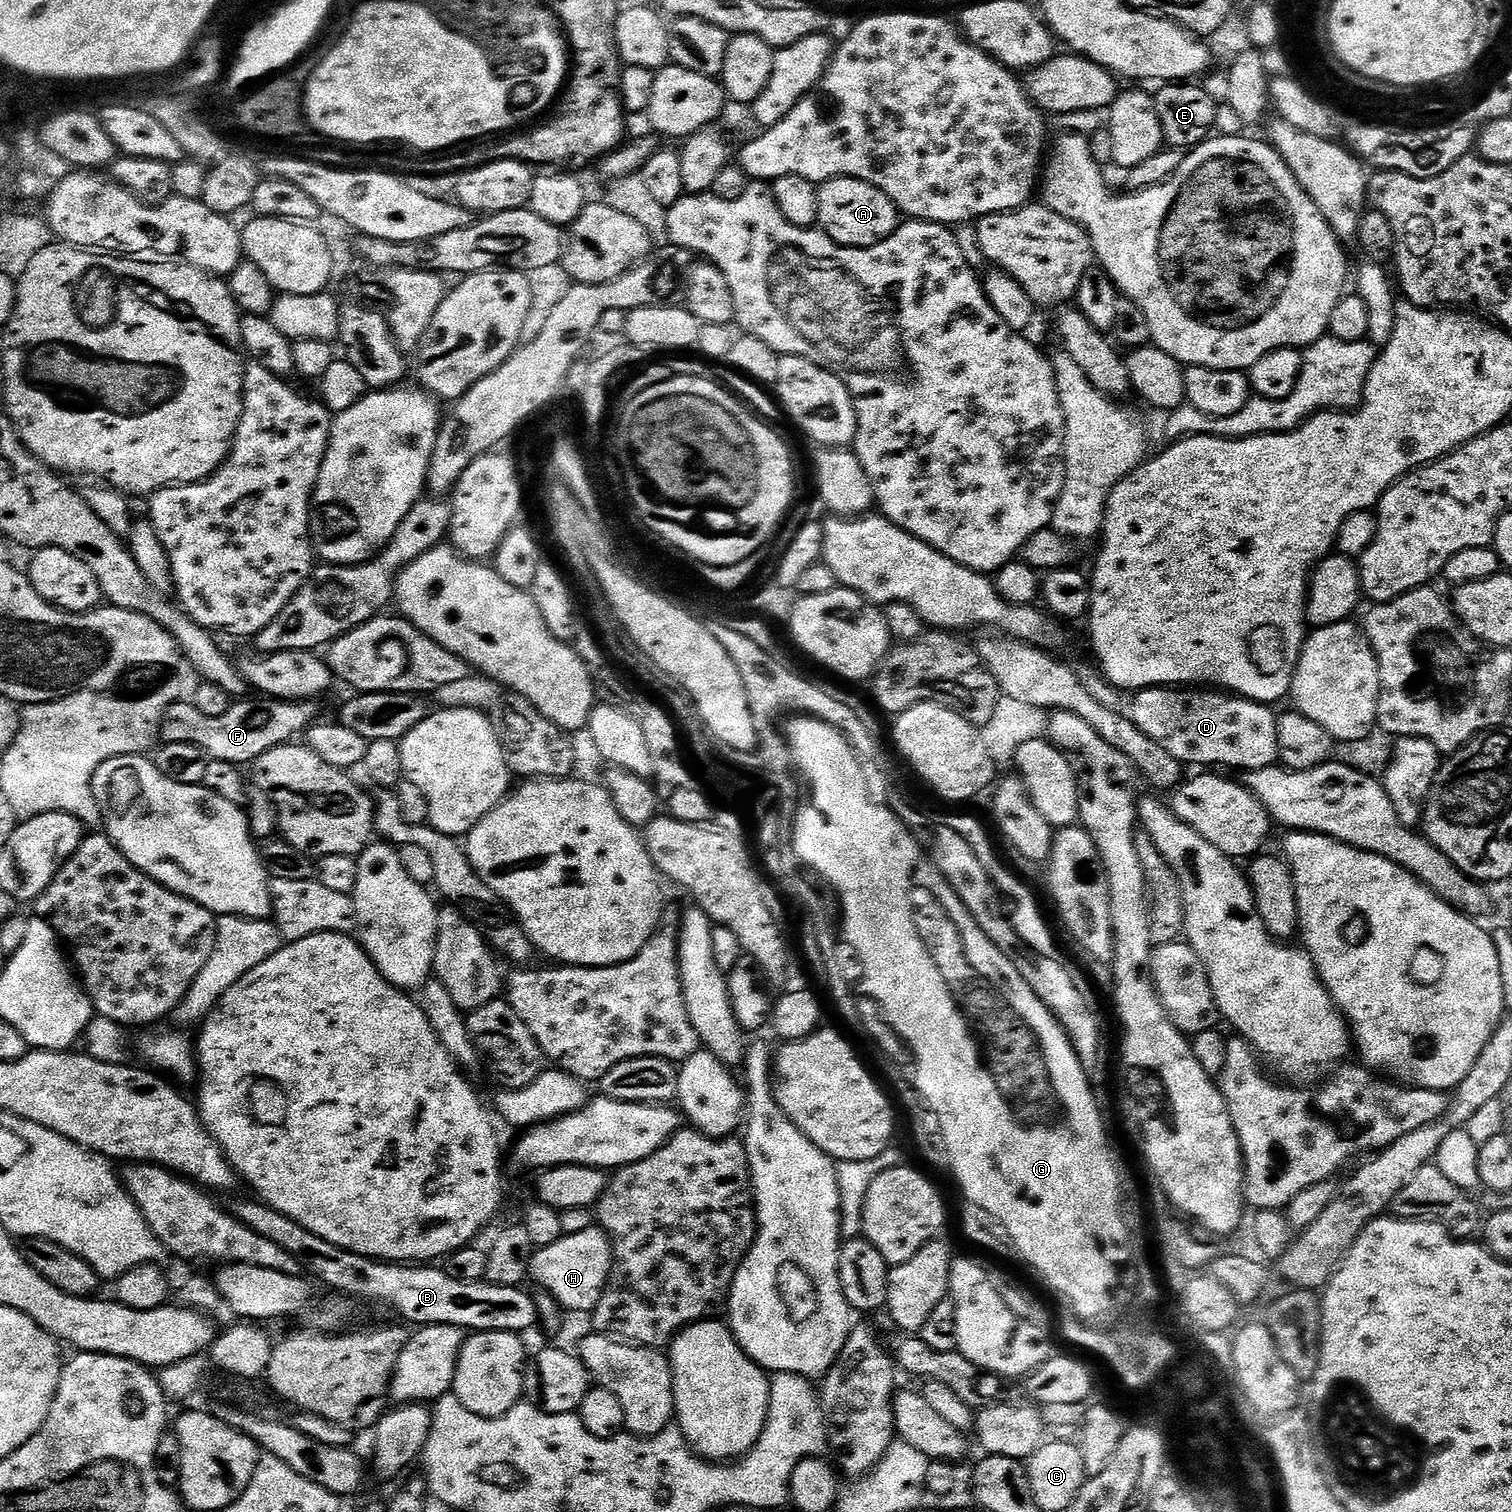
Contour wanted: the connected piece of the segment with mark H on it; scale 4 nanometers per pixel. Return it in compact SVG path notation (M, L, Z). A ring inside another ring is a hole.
M599 1227L590 1230L582 1230L582 1234L570 1234L561 1236L558 1242L554 1242L545 1248L536 1248L532 1253L532 1267L530 1269L531 1283L536 1283L537 1289L553 1296L564 1310L569 1313L584 1312L590 1314L598 1306L598 1302L604 1293L604 1287L608 1285L608 1276L612 1273L612 1244L608 1235Z

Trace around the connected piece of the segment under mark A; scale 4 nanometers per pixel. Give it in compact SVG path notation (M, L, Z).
M840 176L837 180L826 180L819 185L818 214L820 215L819 227L841 248L869 248L874 246L878 242L890 238L890 234L894 234L902 223L902 214L896 209L896 203L890 198L886 198L886 194L882 194L882 190L878 190L861 180L846 178L845 176Z

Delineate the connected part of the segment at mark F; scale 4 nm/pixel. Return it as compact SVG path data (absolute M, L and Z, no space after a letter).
M275 698L237 699L218 718L206 718L190 702L177 702L166 710L160 719L159 739L165 744L193 744L204 752L209 760L221 760L237 766L248 766L266 750L274 750L280 744L297 739L317 719L316 704L312 702L289 702Z

